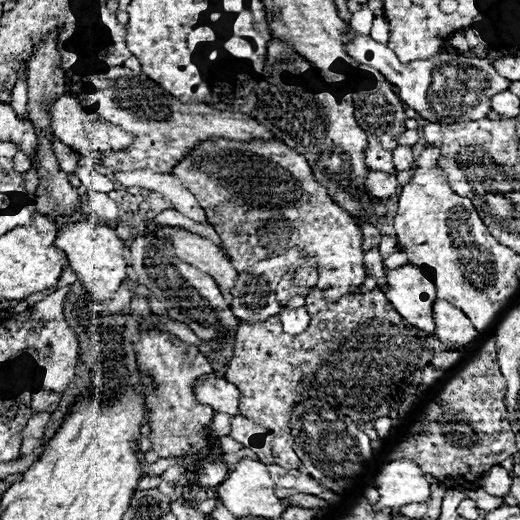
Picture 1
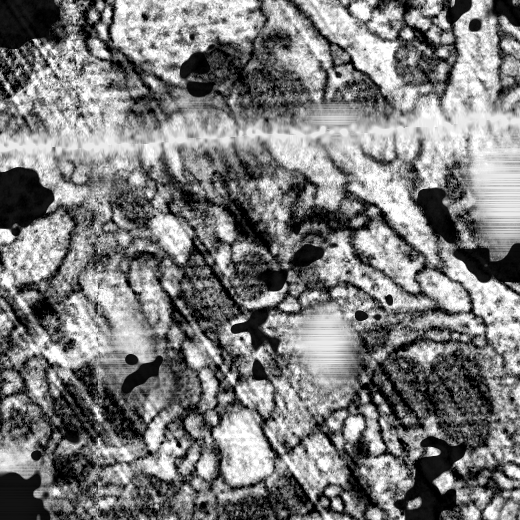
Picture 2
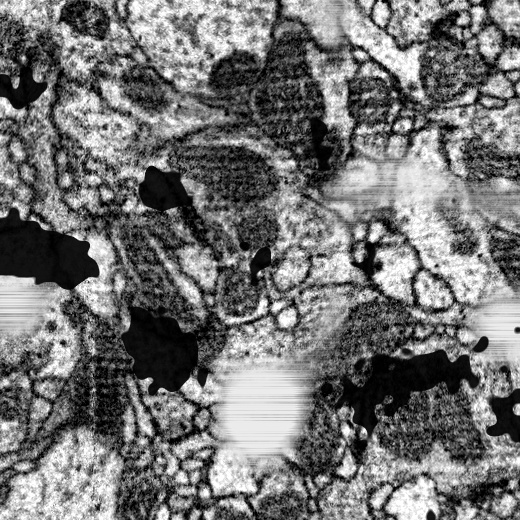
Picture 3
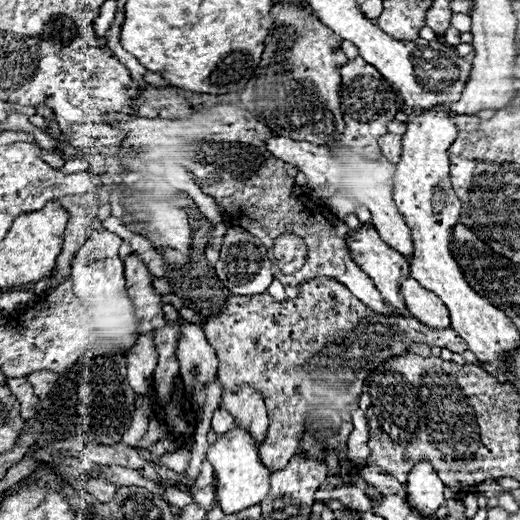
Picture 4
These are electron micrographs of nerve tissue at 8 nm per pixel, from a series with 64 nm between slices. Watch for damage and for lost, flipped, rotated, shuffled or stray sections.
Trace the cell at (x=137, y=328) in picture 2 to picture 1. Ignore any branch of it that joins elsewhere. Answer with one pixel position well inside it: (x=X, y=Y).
(x=95, y=253)

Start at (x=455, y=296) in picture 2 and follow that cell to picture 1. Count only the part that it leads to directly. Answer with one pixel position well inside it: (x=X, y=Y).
(x=452, y=327)

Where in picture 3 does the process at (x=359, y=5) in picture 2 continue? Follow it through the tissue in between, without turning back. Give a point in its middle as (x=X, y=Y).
(x=381, y=13)

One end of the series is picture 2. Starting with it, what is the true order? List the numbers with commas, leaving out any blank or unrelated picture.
2, 4, 3, 1

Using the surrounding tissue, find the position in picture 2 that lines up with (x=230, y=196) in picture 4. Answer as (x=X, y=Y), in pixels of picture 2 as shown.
(x=236, y=207)

